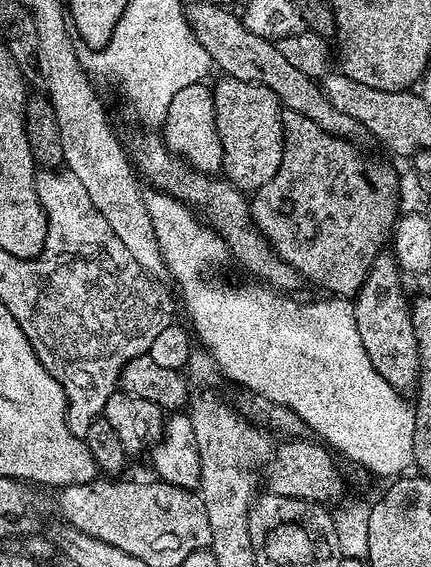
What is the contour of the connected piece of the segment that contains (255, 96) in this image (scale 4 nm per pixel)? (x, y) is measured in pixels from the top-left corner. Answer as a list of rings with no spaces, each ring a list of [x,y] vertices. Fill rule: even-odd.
[[[227,76],[212,86],[218,140],[222,140],[222,174],[241,192],[255,192],[278,172],[284,151],[284,110],[270,88]]]

